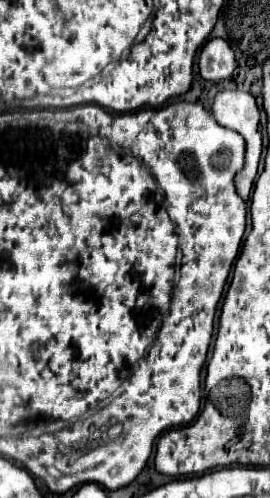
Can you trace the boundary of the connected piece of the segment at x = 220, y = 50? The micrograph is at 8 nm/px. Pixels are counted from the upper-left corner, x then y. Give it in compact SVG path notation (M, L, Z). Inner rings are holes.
M210 38L200 50L198 70L204 80L226 80L236 68L234 52L224 38Z

